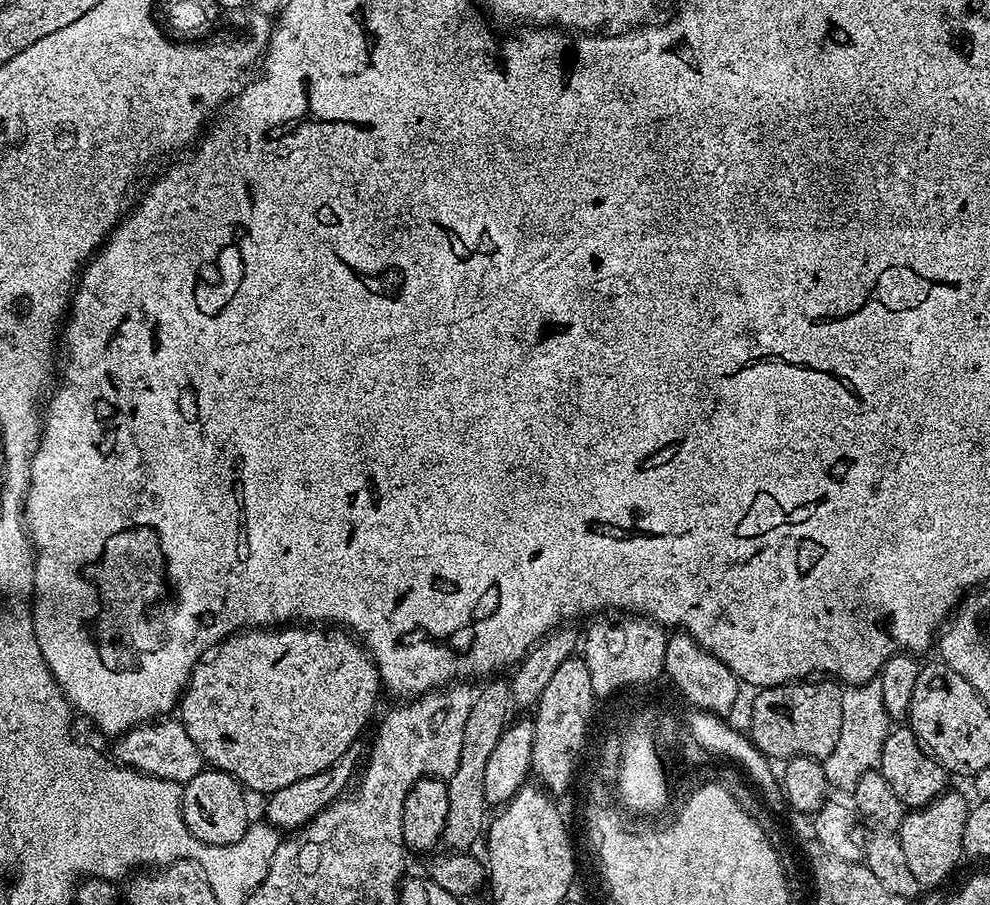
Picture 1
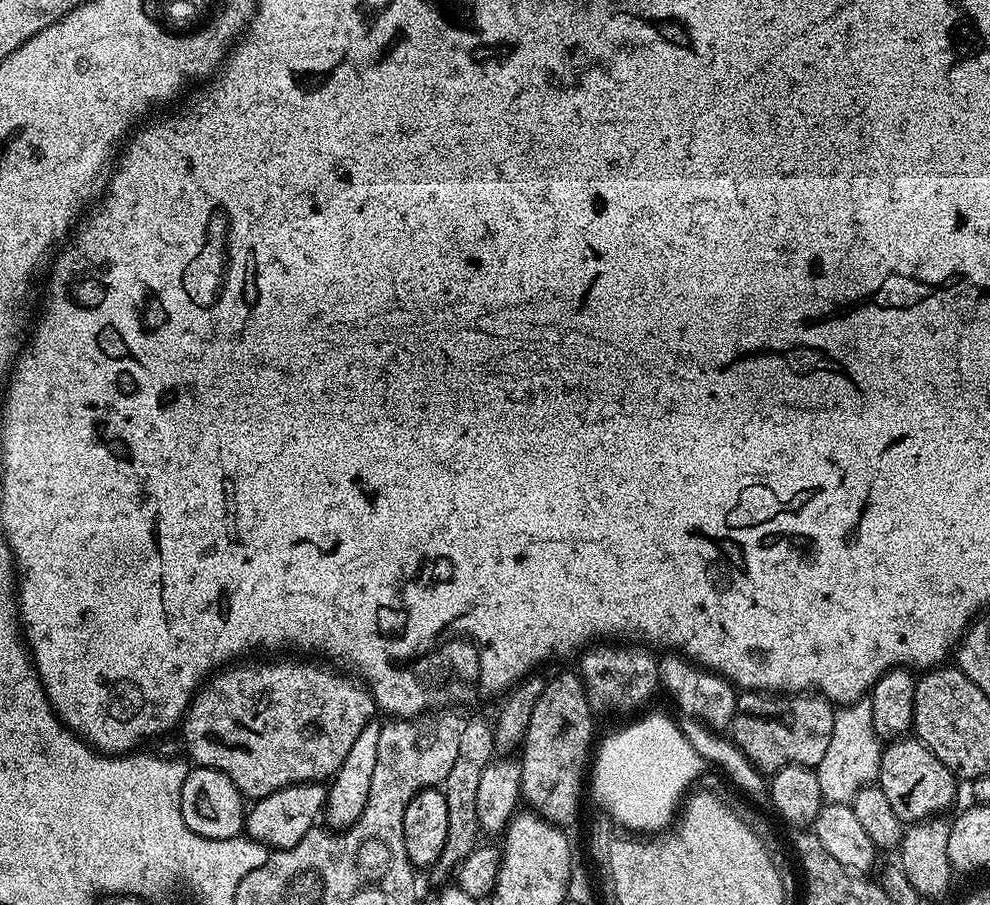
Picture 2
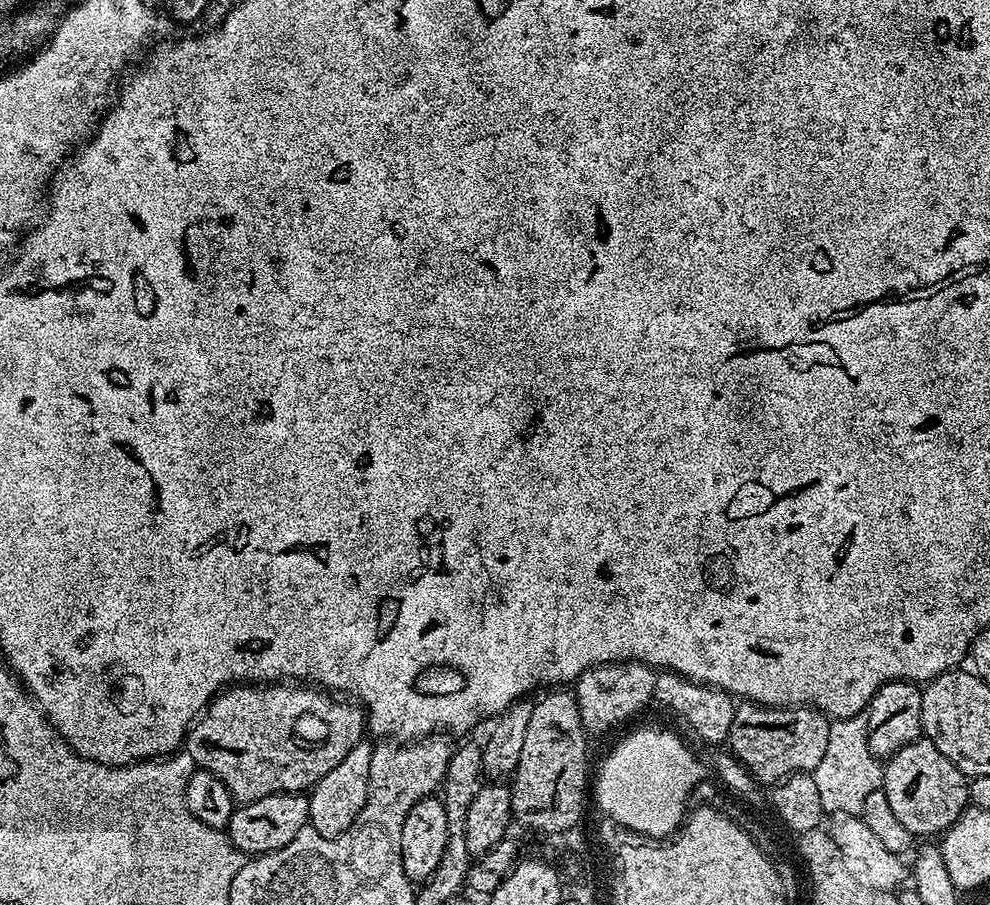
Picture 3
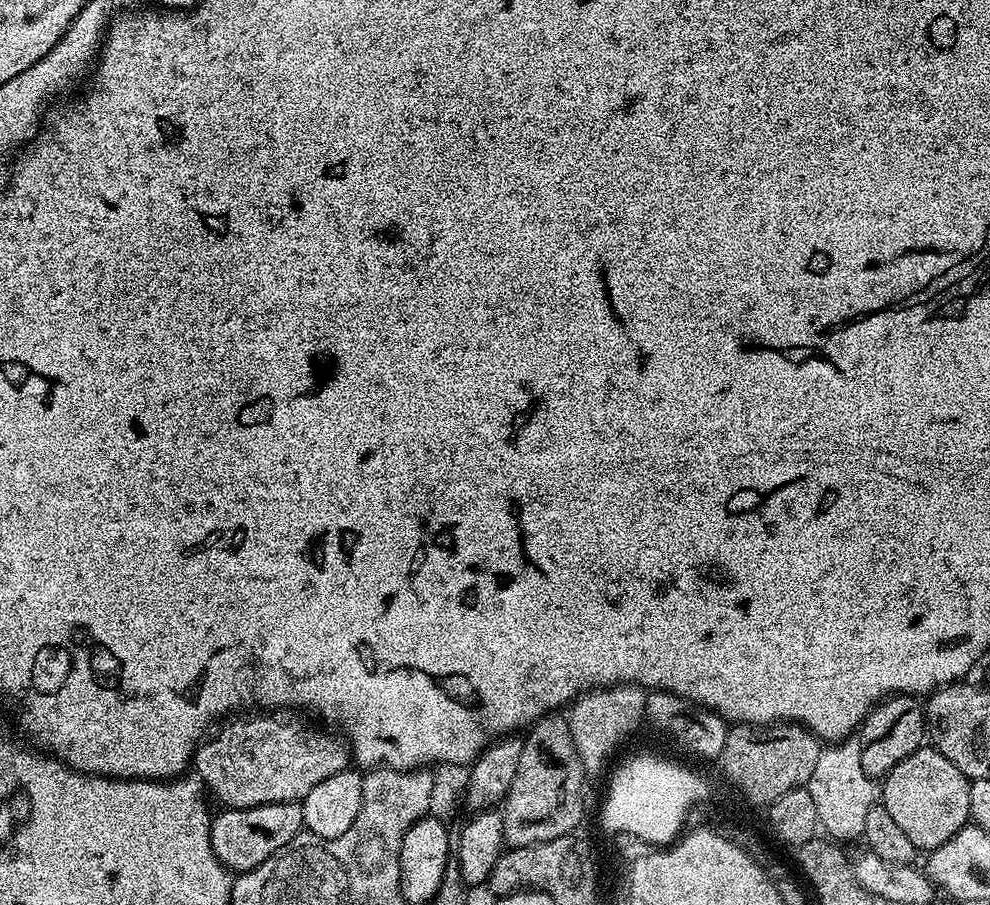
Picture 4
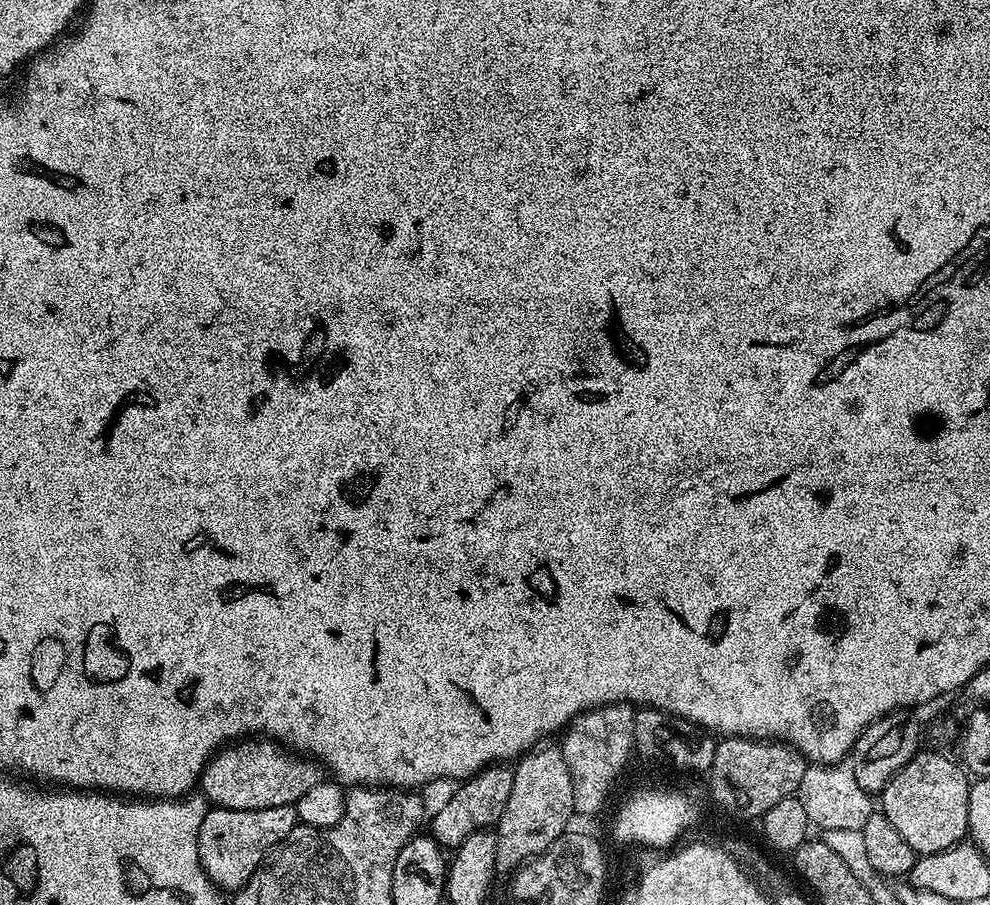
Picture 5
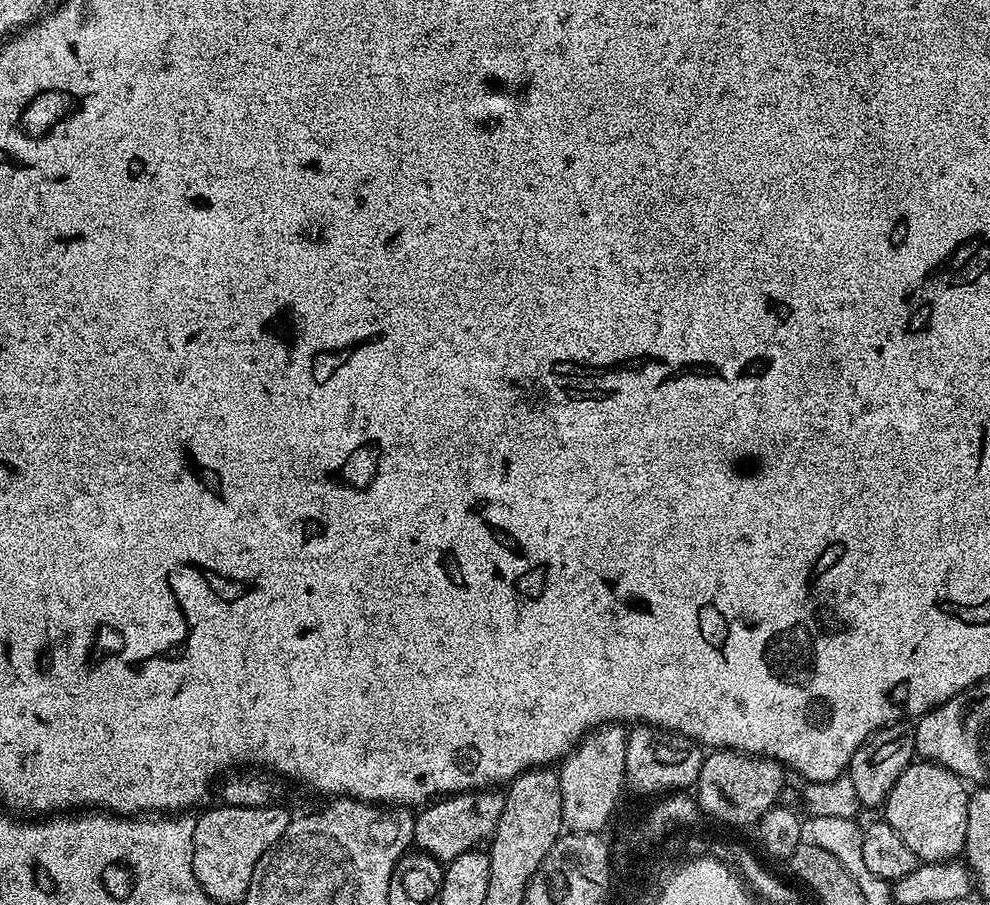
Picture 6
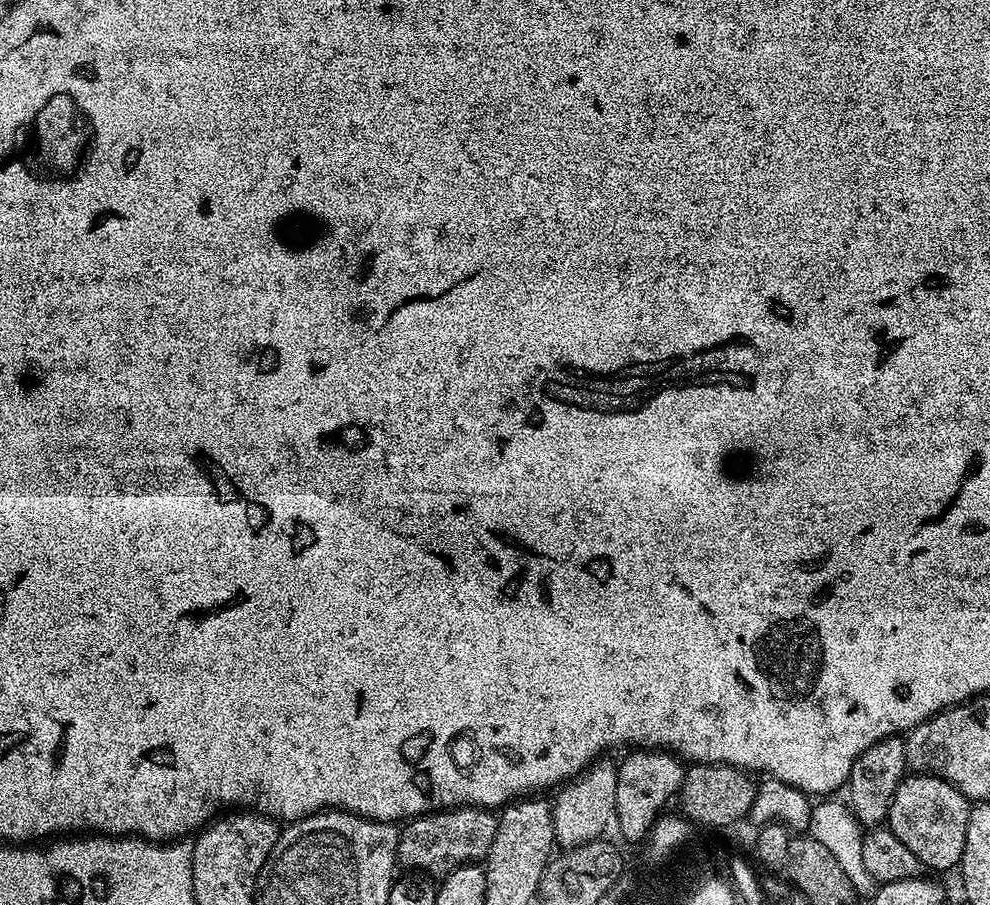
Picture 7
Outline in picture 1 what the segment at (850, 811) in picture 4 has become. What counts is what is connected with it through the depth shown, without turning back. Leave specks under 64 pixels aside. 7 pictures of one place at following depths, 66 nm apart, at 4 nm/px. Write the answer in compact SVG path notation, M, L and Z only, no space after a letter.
M878 680L851 685L842 693L841 729L837 743L823 760L823 773L833 788L855 788L862 773L873 771L880 763L882 744L890 731L890 717L882 701L881 684Z

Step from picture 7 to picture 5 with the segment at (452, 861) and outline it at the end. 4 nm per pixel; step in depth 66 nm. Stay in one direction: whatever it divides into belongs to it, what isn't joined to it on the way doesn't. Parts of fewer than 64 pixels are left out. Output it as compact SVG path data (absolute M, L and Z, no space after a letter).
M504 764L489 765L468 781L463 781L450 798L450 802L440 807L432 820L430 834L444 848L455 848L471 833L484 827L493 827L500 820L506 808L507 799L513 785L512 768Z

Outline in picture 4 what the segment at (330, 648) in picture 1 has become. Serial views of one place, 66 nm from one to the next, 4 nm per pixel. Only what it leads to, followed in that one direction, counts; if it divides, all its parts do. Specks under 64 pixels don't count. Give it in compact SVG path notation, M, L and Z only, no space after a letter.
M244 714L239 718L229 719L221 723L197 747L194 757L195 775L199 776L211 795L213 792L224 803L221 805L225 809L257 808L267 804L300 802L318 782L323 782L331 775L349 767L350 752L343 739L335 740L330 733L319 732L318 729L311 728L300 720L279 720L276 716L279 715Z

